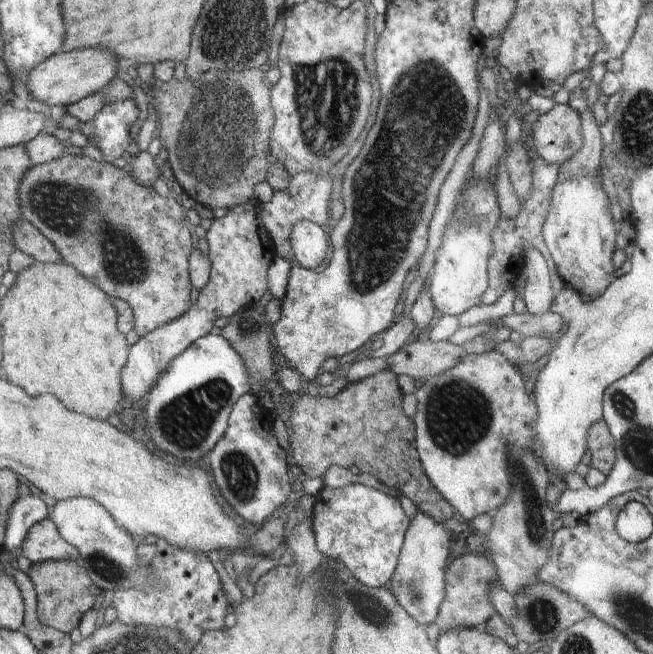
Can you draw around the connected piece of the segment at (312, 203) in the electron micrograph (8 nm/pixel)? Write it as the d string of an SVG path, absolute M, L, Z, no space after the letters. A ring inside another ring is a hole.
M302 172L296 176L290 177L290 182L284 190L273 190L273 198L270 202L259 204L259 216L262 218L264 230L270 236L270 240L274 243L277 255L291 263L294 263L294 252L290 246L290 234L292 228L298 220L309 220L310 222L324 226L328 224L330 219L330 201L334 194L332 193L332 180L330 175L322 176L322 174L310 174L310 172Z

